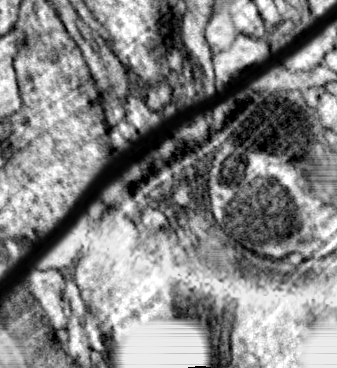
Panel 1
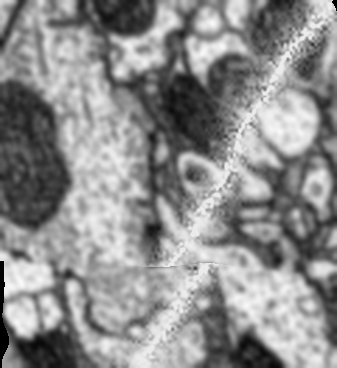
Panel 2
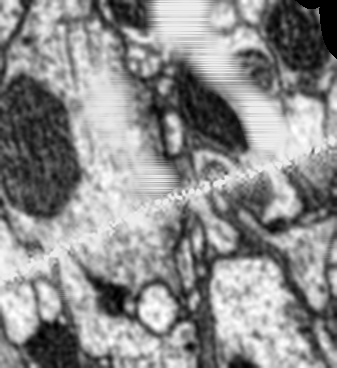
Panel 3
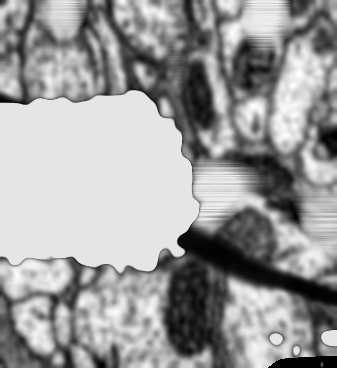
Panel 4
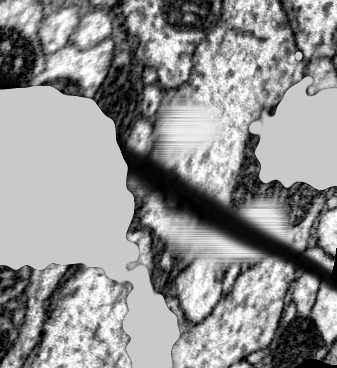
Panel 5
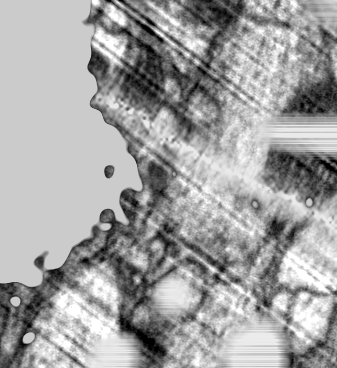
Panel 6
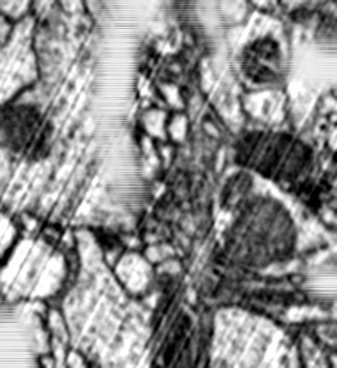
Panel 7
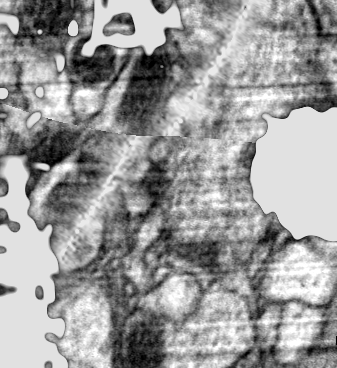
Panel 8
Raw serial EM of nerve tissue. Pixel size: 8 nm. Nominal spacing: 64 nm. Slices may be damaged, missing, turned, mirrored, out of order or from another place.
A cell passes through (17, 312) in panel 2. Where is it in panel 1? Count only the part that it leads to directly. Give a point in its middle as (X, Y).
(49, 287)

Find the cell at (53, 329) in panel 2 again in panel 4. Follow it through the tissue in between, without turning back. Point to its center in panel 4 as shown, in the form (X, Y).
(63, 314)

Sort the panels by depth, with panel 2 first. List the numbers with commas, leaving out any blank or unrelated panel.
2, 3, 5, 6, 8, 4, 7, 1

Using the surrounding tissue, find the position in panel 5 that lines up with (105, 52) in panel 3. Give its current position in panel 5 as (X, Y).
(212, 65)

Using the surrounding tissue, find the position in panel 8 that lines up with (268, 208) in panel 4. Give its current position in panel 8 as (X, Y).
(44, 184)

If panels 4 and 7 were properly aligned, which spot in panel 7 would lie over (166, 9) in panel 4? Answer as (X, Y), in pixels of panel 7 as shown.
(173, 12)

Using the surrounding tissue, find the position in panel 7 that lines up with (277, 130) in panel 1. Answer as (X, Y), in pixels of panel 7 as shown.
(281, 158)

